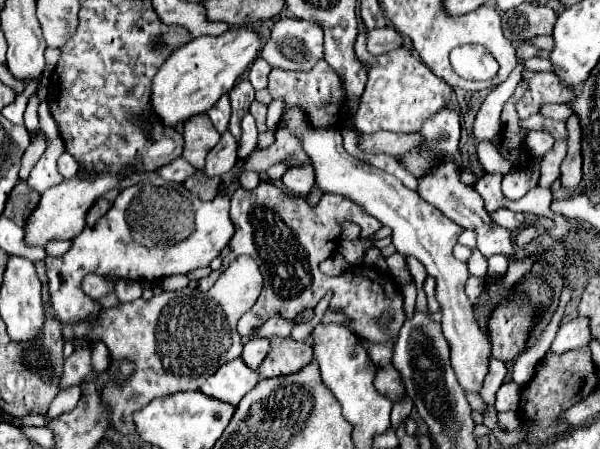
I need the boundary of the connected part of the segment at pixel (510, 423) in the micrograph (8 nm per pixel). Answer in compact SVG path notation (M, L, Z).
M514 411L498 413L497 418L499 425L504 430L514 430L520 423L518 413Z

